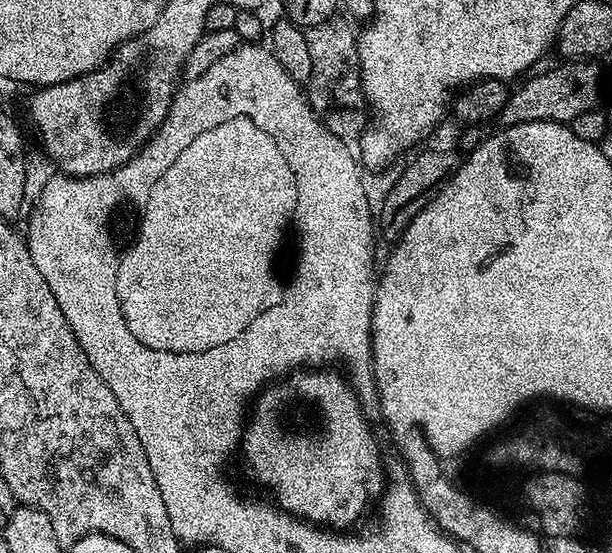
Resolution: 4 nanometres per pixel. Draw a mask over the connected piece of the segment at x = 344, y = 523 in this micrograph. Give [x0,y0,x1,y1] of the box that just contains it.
[242,369,384,529]

